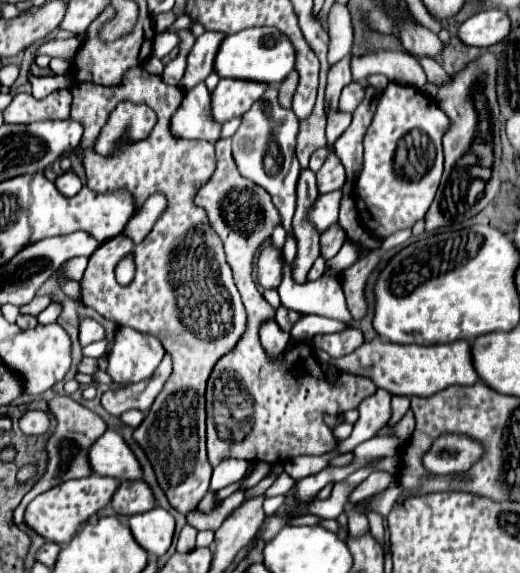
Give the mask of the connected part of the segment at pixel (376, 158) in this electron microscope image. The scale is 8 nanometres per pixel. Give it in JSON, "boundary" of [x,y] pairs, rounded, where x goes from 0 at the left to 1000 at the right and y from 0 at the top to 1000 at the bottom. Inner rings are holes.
{"boundary":[[[748,145],[737,162],[725,173],[725,194],[717,201],[717,211],[702,232],[702,284],[698,298],[683,323],[683,354],[687,372],[694,379],[698,368],[706,368],[725,396],[706,396],[713,407],[729,414],[748,414],[767,400],[794,396],[798,386],[813,382],[837,333],[848,316],[852,302],[852,260],[848,260],[848,239],[863,225],[863,204],[844,194],[844,183],[817,169],[806,155],[767,145]]]}

